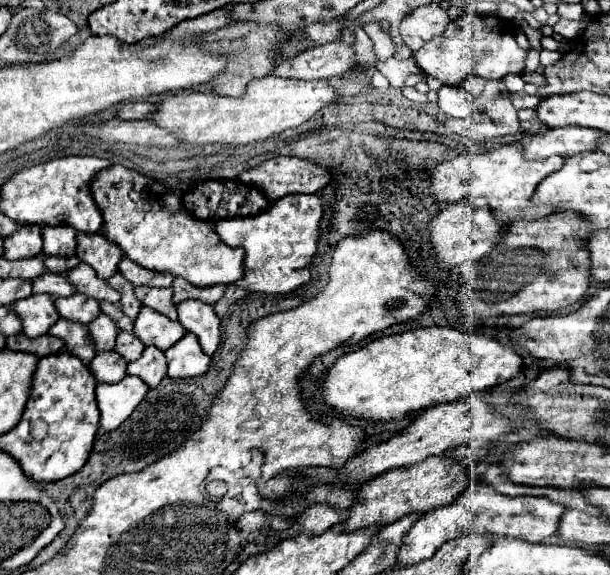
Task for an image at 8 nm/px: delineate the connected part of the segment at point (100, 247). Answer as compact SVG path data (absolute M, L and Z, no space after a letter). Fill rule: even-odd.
M77 234L77 258L89 264L99 278L109 280L117 272L117 264L123 258L119 246L111 244L103 234Z

